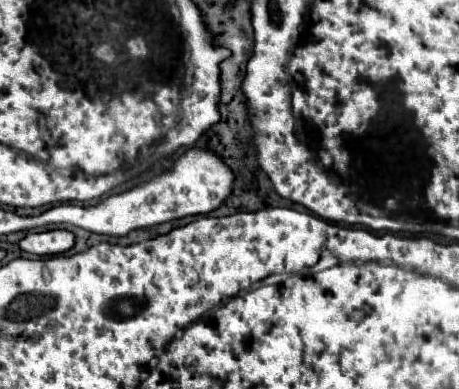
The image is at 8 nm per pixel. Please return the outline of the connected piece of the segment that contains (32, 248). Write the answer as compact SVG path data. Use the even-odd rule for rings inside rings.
M49 230L27 234L19 242L21 250L35 256L57 256L67 252L73 246L73 234L67 230Z

